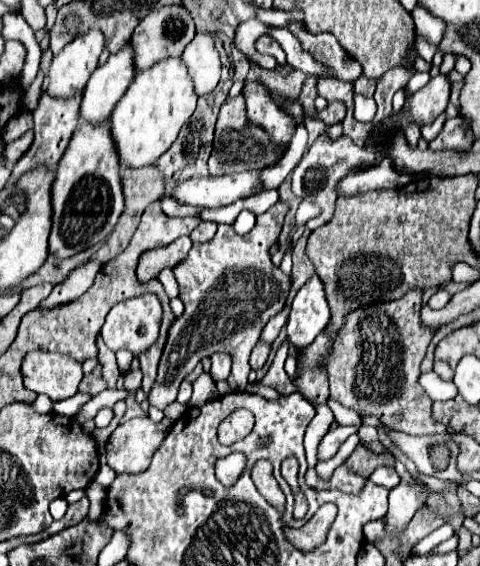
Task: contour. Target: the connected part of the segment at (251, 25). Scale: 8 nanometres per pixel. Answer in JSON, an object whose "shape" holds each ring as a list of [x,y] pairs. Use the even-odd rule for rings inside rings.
{"shape":[[[252,18],[244,23],[239,23],[235,29],[235,47],[255,65],[261,69],[275,69],[277,61],[271,55],[261,55],[255,49],[255,41],[263,35],[270,33],[270,27],[257,18]]]}

